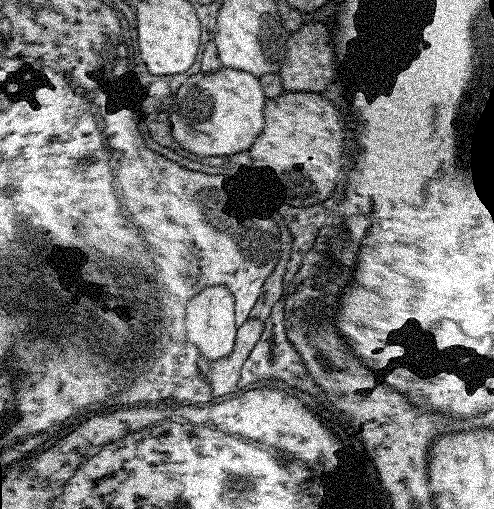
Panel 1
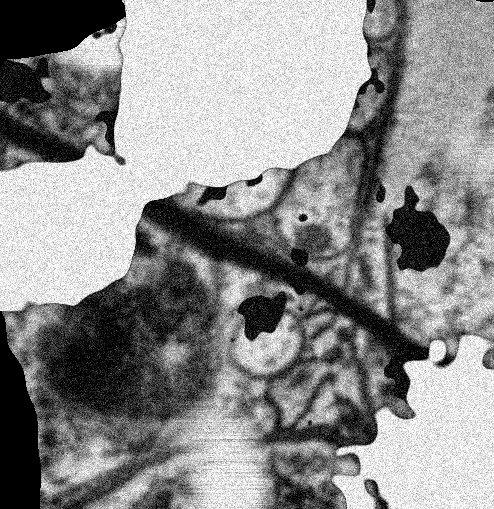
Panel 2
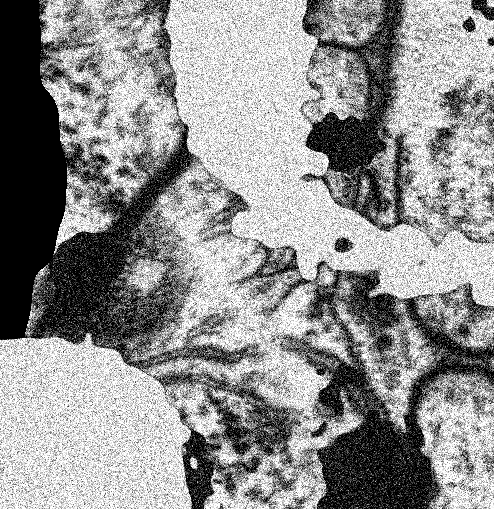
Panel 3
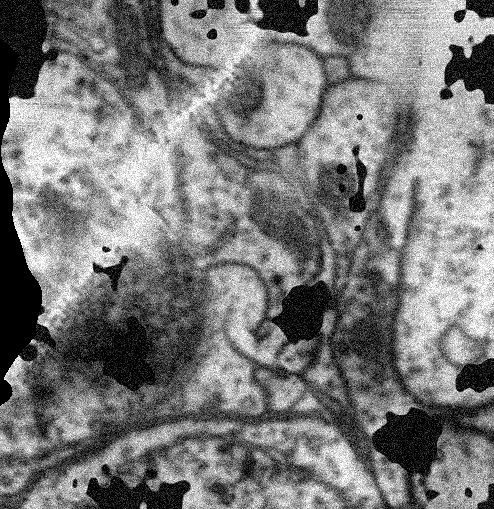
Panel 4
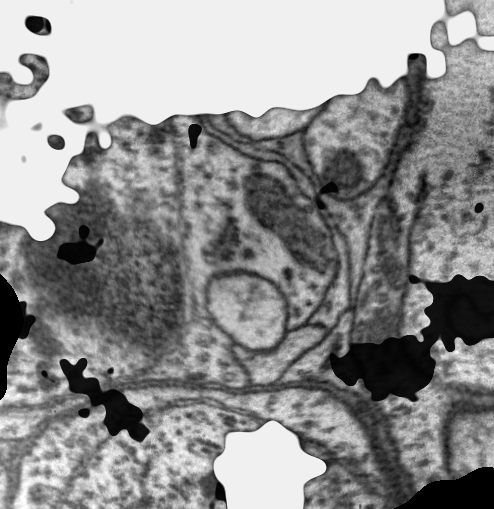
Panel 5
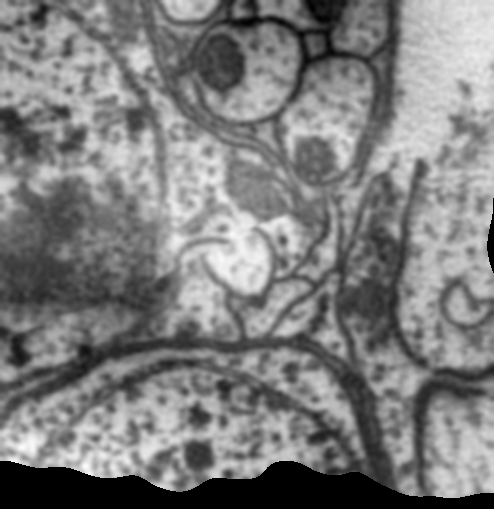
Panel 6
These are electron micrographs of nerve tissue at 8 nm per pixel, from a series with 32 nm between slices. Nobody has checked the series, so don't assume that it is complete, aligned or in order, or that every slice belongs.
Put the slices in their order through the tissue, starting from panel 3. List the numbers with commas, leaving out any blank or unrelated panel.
3, 2, 4, 6, 5, 1

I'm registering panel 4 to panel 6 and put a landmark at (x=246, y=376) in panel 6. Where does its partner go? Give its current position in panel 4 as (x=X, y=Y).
(x=269, y=450)

